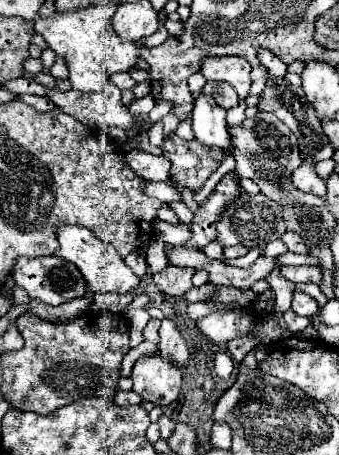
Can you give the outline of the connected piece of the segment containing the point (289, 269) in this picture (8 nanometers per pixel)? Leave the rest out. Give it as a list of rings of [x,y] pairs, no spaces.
[[[282,266],[282,276],[292,282],[314,282],[322,284],[322,270],[316,266]]]

